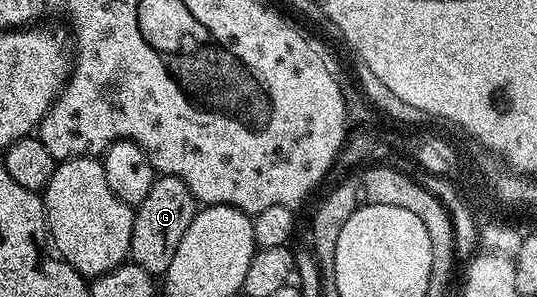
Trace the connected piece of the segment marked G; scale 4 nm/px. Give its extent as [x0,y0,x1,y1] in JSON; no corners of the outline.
[129,175,200,276]

